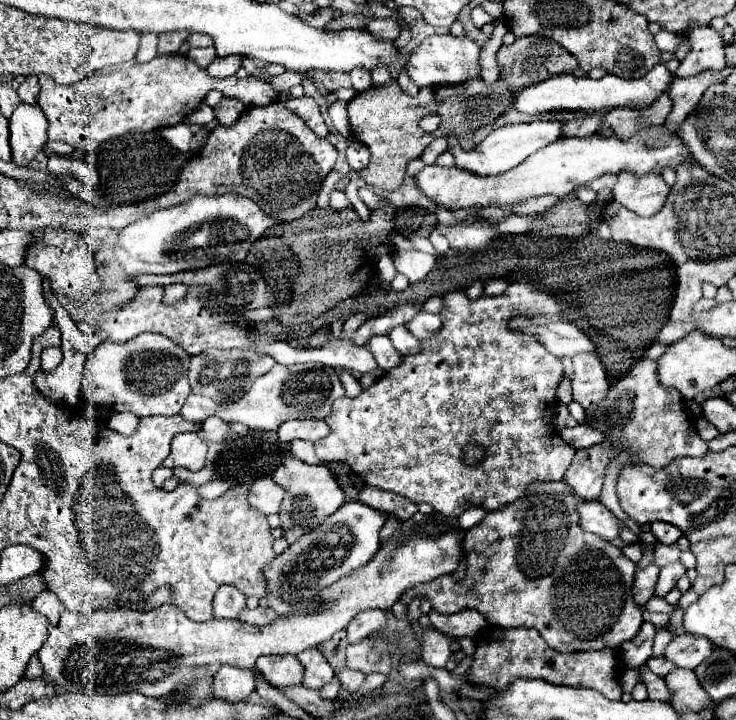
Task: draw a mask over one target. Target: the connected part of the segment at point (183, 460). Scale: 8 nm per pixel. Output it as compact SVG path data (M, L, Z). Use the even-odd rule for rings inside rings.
M180 433L172 439L166 467L184 467L188 471L200 471L206 463L208 445L198 433Z

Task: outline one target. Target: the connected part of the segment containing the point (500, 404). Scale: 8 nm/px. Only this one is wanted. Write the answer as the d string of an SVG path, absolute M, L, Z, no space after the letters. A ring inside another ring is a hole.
M512 283L508 285L508 289L498 295L498 297L486 297L482 295L480 299L476 301L470 301L464 291L456 291L456 293L450 293L450 295L444 295L444 311L440 313L442 315L442 329L438 331L438 335L434 335L432 339L426 339L422 341L422 351L418 355L410 355L402 361L400 367L396 369L390 369L388 373L384 373L384 377L380 381L376 381L372 387L364 389L362 395L358 395L356 399L350 399L350 397L342 397L338 401L334 401L334 407L332 407L332 413L324 419L328 425L330 425L330 435L326 439L320 439L314 443L316 447L316 457L322 459L322 463L328 463L328 461L340 461L340 463L348 463L354 473L358 473L364 483L368 487L378 487L382 491L392 491L392 493L398 493L414 503L430 503L438 513L442 515L448 515L448 517L458 517L462 515L466 509L470 507L480 507L484 511L496 511L500 507L504 507L504 503L512 503L516 499L520 499L528 485L532 481L538 481L538 479L548 479L548 481L562 481L564 479L564 473L568 469L568 465L572 463L572 457L576 453L574 447L570 447L568 443L564 443L562 439L558 439L558 433L552 425L552 419L554 419L554 411L558 407L558 401L556 401L556 387L558 383L562 381L564 377L564 369L562 369L562 363L558 357L550 355L532 335L526 335L526 333L516 333L510 329L510 319L514 315L526 315L526 317L534 317L534 313L538 315L544 315L548 319L564 319L566 311L568 311L568 303L564 303L560 297L552 297L548 295L546 291L538 289L536 285L532 283ZM466 443L484 443L486 447L486 457L484 461L478 465L478 467L468 467L464 465L462 461L462 447Z

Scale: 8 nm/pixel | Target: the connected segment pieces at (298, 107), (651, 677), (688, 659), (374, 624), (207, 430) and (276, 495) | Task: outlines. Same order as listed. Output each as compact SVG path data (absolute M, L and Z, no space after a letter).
M290 97L286 101L286 107L290 107L290 111L298 113L304 123L318 135L318 137L328 137L328 127L324 123L324 117L320 113L320 107L318 103L312 99L312 97L300 97L300 99L294 99Z
M646 665L638 667L638 673L640 673L642 679L646 679L648 699L650 699L650 701L664 701L664 703L670 703L670 699L672 699L672 691L668 689L664 677L658 677L658 675L654 675L652 671L648 671Z
M676 635L670 645L666 647L666 659L670 659L676 667L694 669L698 663L702 663L714 645L706 637L696 635Z
M364 611L364 613L358 613L346 625L346 637L350 643L356 643L358 639L380 635L380 629L384 625L386 625L386 611Z
M208 417L204 423L202 423L202 437L208 439L208 441L216 441L216 443L222 443L228 435L228 423L218 419L218 417Z
M262 477L250 485L248 503L262 515L278 515L282 497L284 497L282 487L278 487L270 477Z

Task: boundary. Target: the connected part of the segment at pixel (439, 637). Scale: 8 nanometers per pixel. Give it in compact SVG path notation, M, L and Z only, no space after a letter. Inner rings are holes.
M428 627L422 643L422 661L430 667L444 667L450 655L450 639L434 627Z

